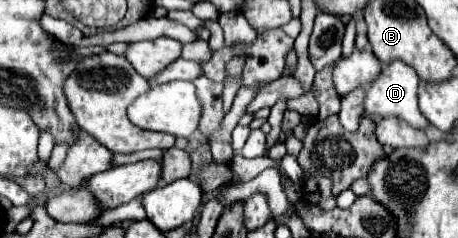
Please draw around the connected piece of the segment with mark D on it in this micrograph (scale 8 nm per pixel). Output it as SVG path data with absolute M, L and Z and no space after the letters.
M391 62L391 64L383 66L381 76L367 90L365 112L369 116L379 116L379 118L395 116L395 118L407 122L409 126L413 126L417 130L425 130L429 126L429 122L427 122L425 116L421 116L421 110L417 106L417 88L419 88L419 82L421 80L419 80L417 72L413 68L409 68L407 64L403 64L403 62Z

